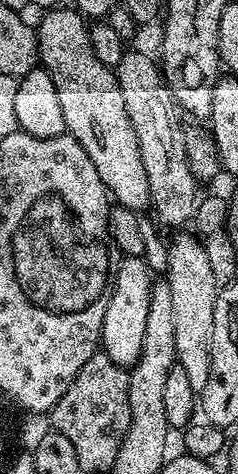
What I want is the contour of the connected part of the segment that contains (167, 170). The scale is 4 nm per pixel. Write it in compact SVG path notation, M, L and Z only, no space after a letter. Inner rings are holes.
M128 51L120 59L116 72L120 92L124 95L124 107L128 107L128 119L132 119L132 129L136 131L136 141L140 143L140 159L144 159L144 171L148 174L153 216L173 231L181 230L189 226L186 225L189 221L191 224L195 220L200 200L199 182L192 175L192 167L188 167L187 130L182 129L183 114L172 91L166 86L166 79L155 58L153 61L146 53Z

